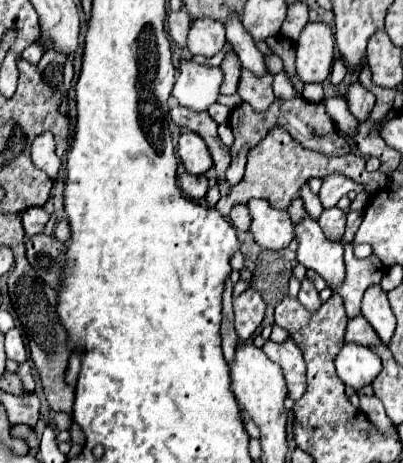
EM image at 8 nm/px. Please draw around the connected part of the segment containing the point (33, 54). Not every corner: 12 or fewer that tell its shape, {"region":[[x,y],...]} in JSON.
{"region":[[29,44],[23,52],[31,64],[37,64],[45,48],[39,44]]}

